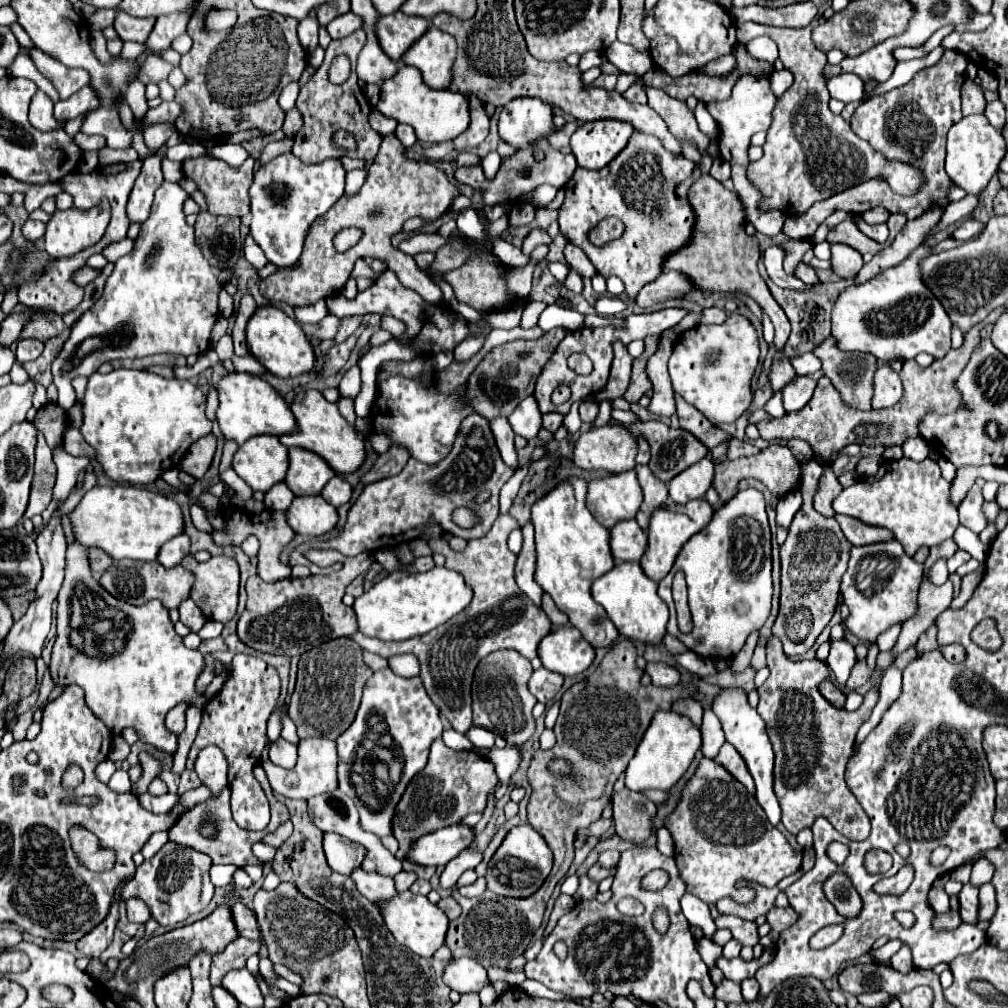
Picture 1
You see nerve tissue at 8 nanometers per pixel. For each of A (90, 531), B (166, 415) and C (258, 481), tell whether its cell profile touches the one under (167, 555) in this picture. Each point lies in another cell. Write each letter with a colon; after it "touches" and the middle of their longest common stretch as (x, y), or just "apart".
A: touches (167, 541)
B: apart
C: apart

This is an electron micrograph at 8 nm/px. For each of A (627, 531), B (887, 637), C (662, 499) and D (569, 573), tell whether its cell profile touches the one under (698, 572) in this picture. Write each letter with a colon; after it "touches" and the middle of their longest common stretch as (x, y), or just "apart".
A: apart
B: apart
C: apart
D: apart

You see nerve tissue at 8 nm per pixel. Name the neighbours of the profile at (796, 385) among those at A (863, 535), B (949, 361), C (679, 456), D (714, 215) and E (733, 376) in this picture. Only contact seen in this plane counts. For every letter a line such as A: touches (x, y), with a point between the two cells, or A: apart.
A: apart
B: touches (807, 403)
C: apart
D: touches (788, 382)
E: apart

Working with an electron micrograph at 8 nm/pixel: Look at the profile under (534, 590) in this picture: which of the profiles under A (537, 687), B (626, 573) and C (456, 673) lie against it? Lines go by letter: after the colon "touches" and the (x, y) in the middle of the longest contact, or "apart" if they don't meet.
A: apart
B: apart
C: touches (520, 588)

